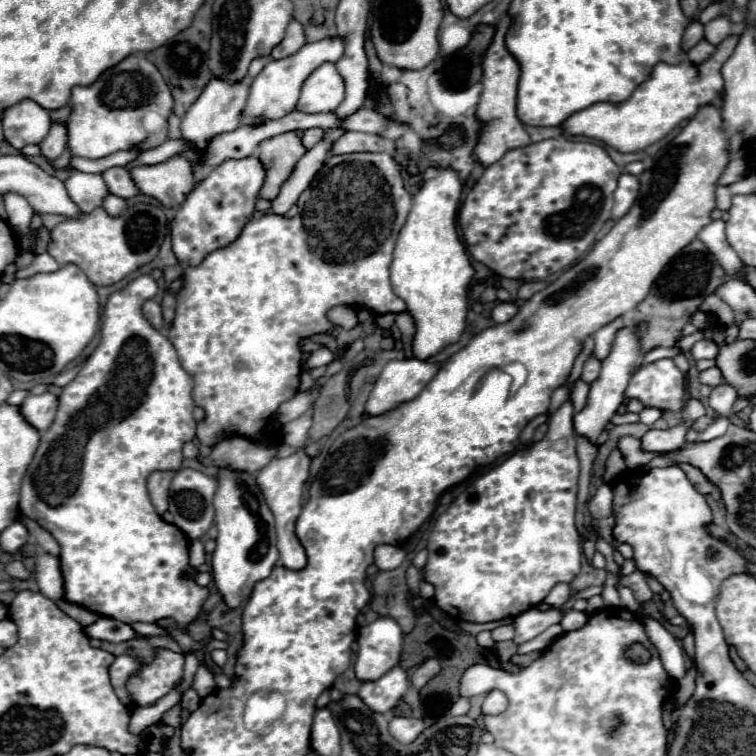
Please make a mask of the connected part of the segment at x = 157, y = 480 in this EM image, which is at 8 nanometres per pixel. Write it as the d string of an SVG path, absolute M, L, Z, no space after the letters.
M156 471L148 477L148 493L158 515L168 509L168 489L176 471Z

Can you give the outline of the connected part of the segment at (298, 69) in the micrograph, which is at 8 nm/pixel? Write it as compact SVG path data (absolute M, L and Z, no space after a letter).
M328 37L328 39L322 39L322 41L316 41L316 43L306 43L298 53L286 57L286 59L280 59L280 61L270 61L262 71L260 75L252 81L250 85L250 93L252 93L252 99L248 99L246 103L246 109L242 111L242 115L246 119L250 117L266 117L268 119L280 119L284 117L286 113L290 113L294 107L296 107L296 101L298 101L298 91L304 83L304 79L316 69L320 67L322 63L330 61L330 63L336 63L344 53L344 41L342 37Z

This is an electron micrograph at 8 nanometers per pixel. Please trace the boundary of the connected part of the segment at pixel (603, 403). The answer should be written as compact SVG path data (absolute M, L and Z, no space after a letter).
M626 325L618 329L614 345L610 349L610 355L602 361L602 371L594 383L590 383L590 393L586 399L586 407L574 415L574 431L580 437L586 437L590 443L596 445L600 433L606 429L610 419L616 415L622 399L624 399L624 389L634 373L634 369L642 365L642 351L638 345L638 329L634 325Z

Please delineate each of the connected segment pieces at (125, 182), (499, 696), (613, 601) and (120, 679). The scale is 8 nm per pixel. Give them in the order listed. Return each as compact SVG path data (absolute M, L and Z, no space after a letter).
M112 167L108 171L102 173L108 189L112 195L118 195L122 199L132 199L136 197L140 191L134 185L134 179L130 177L130 171L126 167Z
M494 689L494 691L490 691L490 693L486 695L486 699L484 699L484 703L482 703L482 713L484 713L484 715L498 715L498 713L502 713L506 707L508 707L506 695L504 695L502 691Z
M608 573L606 577L606 585L604 585L604 591L602 591L602 599L604 599L604 605L606 607L620 607L620 595L616 591L616 575Z
M118 655L118 657L114 659L114 663L110 665L110 669L108 669L110 681L112 681L112 685L114 685L114 691L116 691L118 699L122 701L122 705L126 705L126 707L134 705L134 699L130 697L130 693L128 693L128 689L126 689L126 681L128 681L130 677L138 675L140 669L142 669L140 659L132 657L132 655Z

